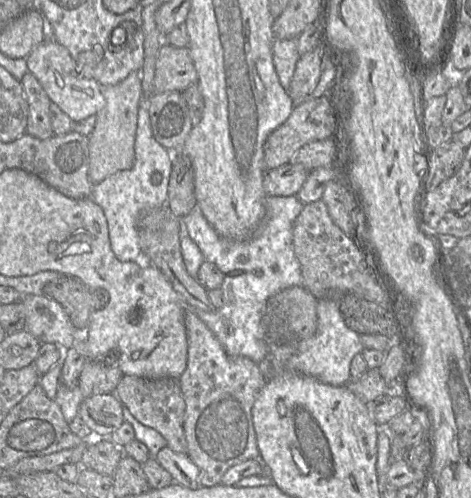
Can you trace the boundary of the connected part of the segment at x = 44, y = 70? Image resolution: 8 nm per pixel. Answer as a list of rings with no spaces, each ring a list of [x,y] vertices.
[[[48,37],[39,44],[26,58],[28,70],[37,78],[43,89],[60,109],[73,122],[96,115],[106,104],[101,91],[101,84],[93,77],[84,77],[77,68],[69,50]]]

